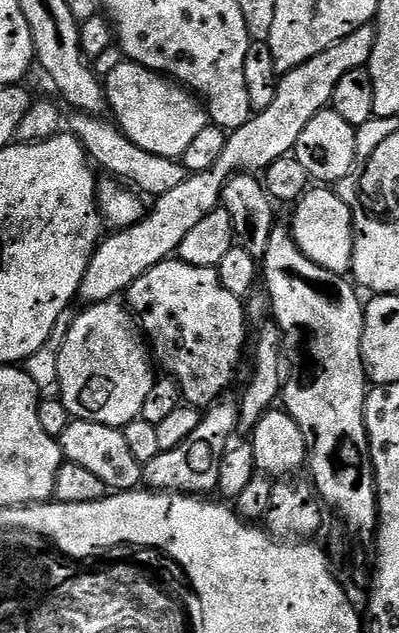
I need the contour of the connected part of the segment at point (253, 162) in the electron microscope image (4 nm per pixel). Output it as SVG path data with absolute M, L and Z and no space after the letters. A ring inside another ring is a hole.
M372 24L362 26L361 29L354 30L347 38L343 38L335 43L324 53L319 53L316 57L305 61L304 65L299 65L297 69L286 72L279 80L277 95L273 99L273 104L269 108L256 112L252 118L241 126L240 129L228 134L225 149L222 150L221 157L217 159L212 169L196 171L188 174L177 189L172 189L170 193L158 196L155 203L150 204L149 210L142 219L138 219L133 226L115 229L110 232L96 247L93 257L89 261L89 269L85 269L85 277L79 286L78 298L84 299L84 304L109 303L116 297L122 296L141 273L153 269L153 265L163 263L172 258L178 252L181 241L185 241L185 236L196 227L204 217L209 217L219 206L223 197L223 186L231 180L234 175L242 173L259 173L265 171L273 161L277 161L281 156L290 154L297 143L301 132L308 125L309 121L317 115L319 111L324 111L330 106L333 90L337 84L345 77L346 73L353 69L368 66L372 55L373 45L375 44L375 29Z

